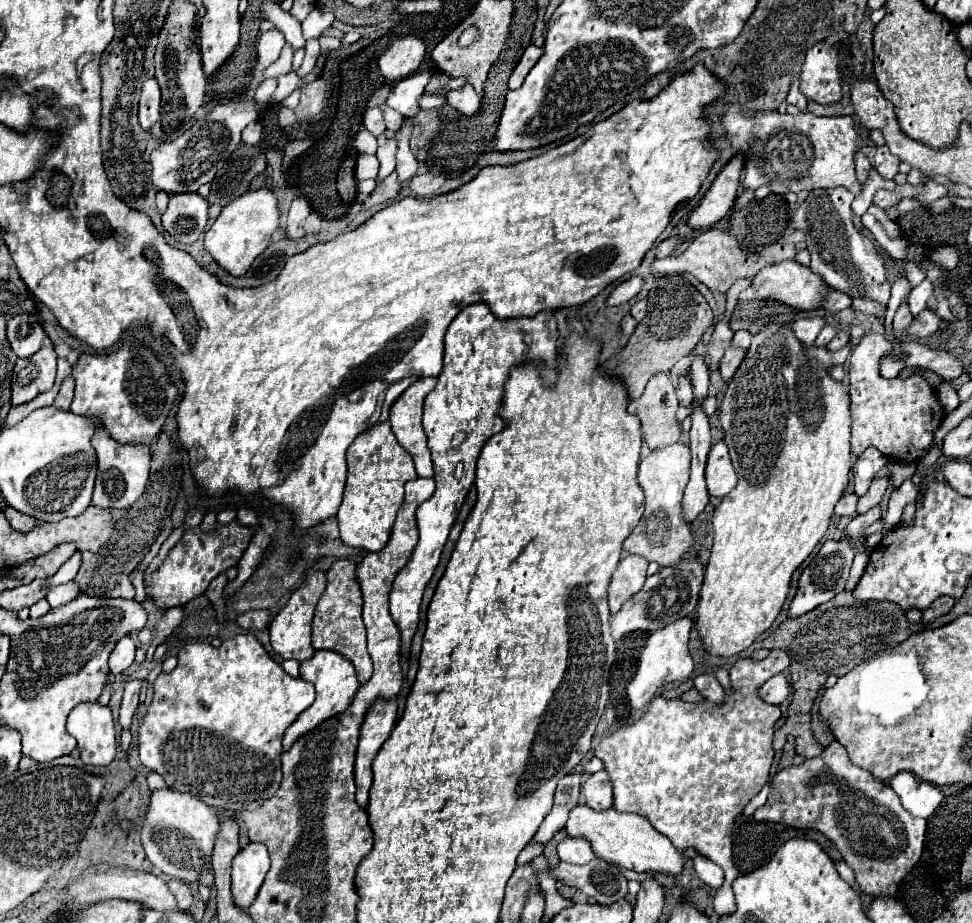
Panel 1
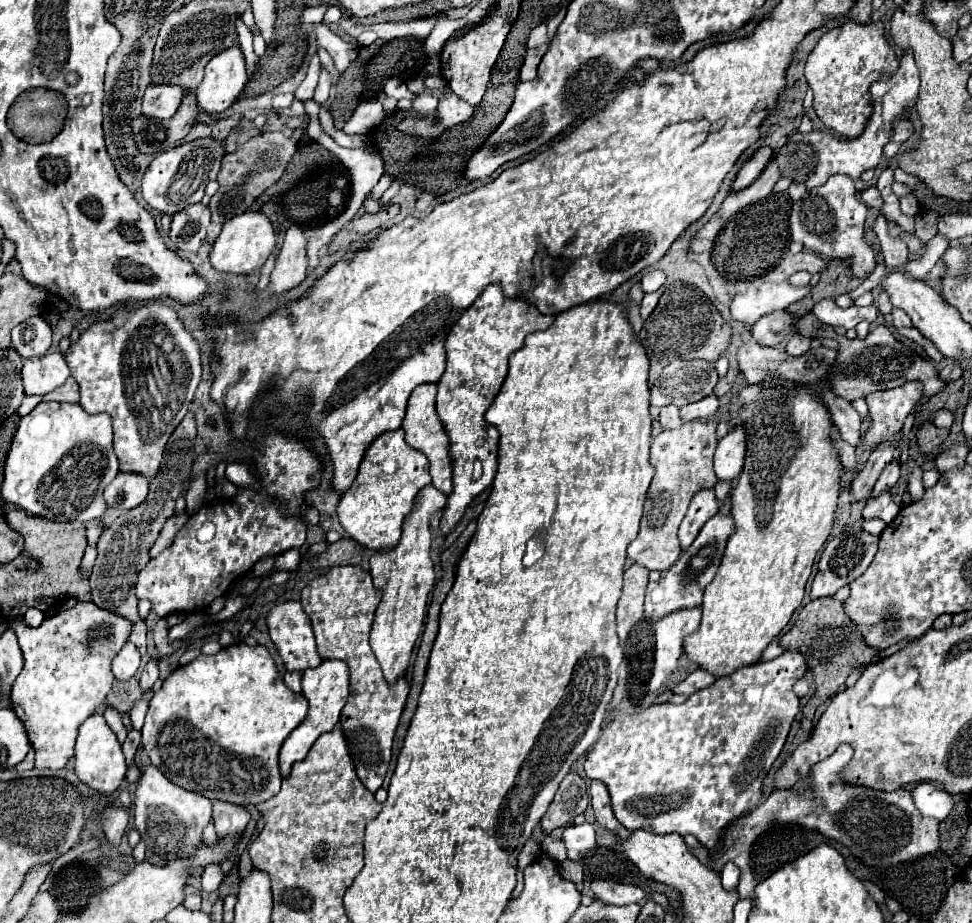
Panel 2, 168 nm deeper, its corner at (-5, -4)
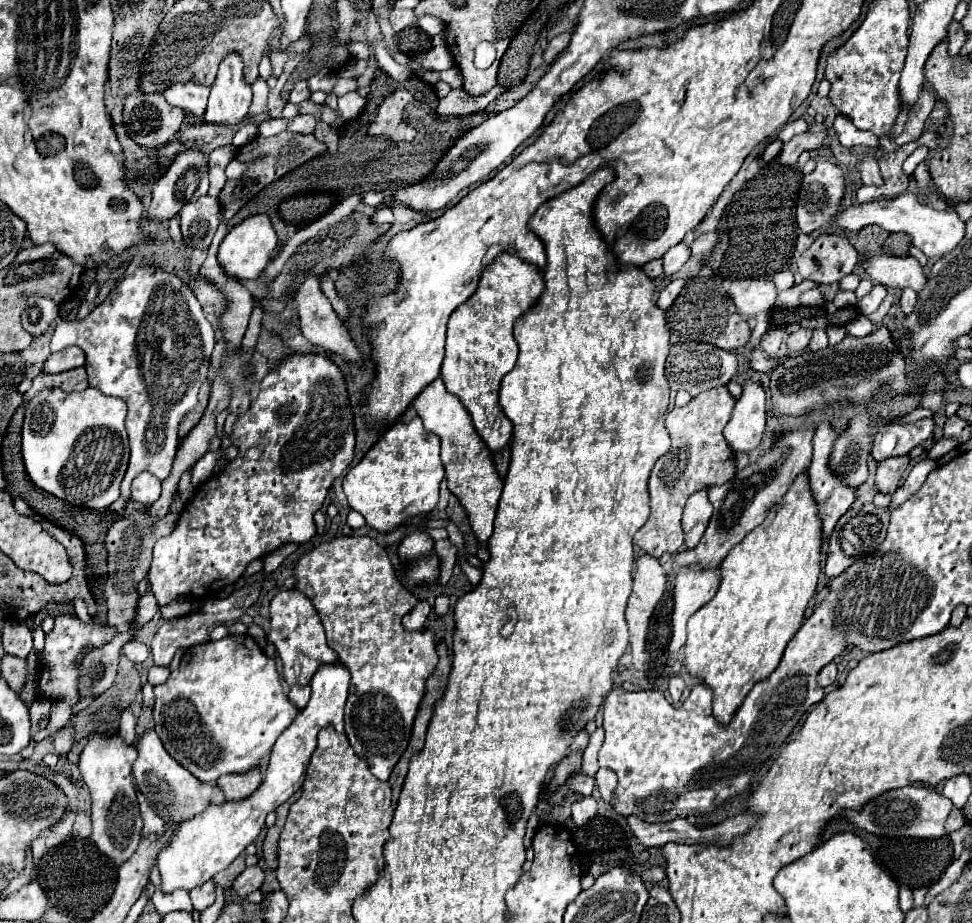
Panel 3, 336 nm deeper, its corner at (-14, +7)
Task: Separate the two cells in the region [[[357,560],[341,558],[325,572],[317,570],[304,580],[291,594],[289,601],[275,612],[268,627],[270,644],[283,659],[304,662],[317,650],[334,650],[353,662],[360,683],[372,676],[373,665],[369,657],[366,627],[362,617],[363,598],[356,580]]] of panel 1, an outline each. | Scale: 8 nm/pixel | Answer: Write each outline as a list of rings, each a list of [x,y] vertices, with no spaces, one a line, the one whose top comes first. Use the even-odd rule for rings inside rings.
[[[341,558],[326,571],[327,586],[315,609],[312,621],[312,646],[314,650],[334,650],[353,662],[360,683],[372,676],[373,665],[369,657],[366,627],[362,617],[363,598],[356,580],[357,560]]]
[[[317,570],[304,580],[303,584],[291,594],[289,601],[275,612],[273,620],[268,627],[270,644],[274,652],[283,659],[295,659],[304,662],[313,657],[315,651],[312,646],[312,621],[319,599],[327,586],[327,574],[323,570]]]

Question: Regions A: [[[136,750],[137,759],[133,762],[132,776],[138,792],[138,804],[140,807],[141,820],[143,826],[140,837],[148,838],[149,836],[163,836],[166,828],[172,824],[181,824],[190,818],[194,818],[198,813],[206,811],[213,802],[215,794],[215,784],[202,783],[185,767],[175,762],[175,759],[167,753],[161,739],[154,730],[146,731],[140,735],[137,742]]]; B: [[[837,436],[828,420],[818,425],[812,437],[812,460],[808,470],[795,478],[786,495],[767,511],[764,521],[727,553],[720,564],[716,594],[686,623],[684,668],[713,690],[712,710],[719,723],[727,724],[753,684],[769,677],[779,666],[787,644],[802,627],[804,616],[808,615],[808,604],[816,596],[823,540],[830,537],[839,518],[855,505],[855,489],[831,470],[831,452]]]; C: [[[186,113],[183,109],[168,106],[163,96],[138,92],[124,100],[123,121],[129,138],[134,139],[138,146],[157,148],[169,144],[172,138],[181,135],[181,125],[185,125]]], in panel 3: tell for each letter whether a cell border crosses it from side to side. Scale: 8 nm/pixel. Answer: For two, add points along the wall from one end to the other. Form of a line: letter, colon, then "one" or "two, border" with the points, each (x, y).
A: two, border (139, 792), (162, 818), (166, 827)
B: two, border (808, 470), (810, 490), (816, 501), (818, 517), (821, 520), (822, 540)
C: one

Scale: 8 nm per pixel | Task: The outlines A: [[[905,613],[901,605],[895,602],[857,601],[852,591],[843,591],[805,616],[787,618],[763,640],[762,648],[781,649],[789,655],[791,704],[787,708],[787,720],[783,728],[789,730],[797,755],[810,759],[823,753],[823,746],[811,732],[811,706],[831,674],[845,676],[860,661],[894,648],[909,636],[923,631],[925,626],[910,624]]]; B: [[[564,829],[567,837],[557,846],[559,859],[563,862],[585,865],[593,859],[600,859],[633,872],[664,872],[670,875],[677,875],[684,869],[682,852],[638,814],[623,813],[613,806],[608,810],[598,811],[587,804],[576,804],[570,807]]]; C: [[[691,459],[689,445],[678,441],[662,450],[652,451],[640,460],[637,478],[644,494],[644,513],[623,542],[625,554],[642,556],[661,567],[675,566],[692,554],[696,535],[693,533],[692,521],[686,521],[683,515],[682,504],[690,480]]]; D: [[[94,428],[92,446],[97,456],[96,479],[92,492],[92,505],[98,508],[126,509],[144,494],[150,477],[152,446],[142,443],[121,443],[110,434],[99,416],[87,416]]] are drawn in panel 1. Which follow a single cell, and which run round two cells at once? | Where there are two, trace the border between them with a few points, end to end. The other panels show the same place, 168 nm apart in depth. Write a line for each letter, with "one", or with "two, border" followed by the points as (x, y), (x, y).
A: one
B: two, border (567, 837), (582, 837), (589, 843), (596, 858)
C: one
D: one

